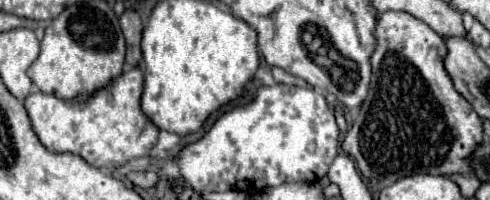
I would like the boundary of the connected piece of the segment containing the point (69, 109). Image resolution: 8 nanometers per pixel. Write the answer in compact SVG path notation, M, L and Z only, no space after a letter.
M132 67L112 79L106 87L92 93L86 101L66 101L38 91L24 99L24 107L30 115L34 133L46 149L80 155L86 163L98 169L120 167L130 159L148 155L160 133L160 129L140 109L142 87L144 75L140 67Z

